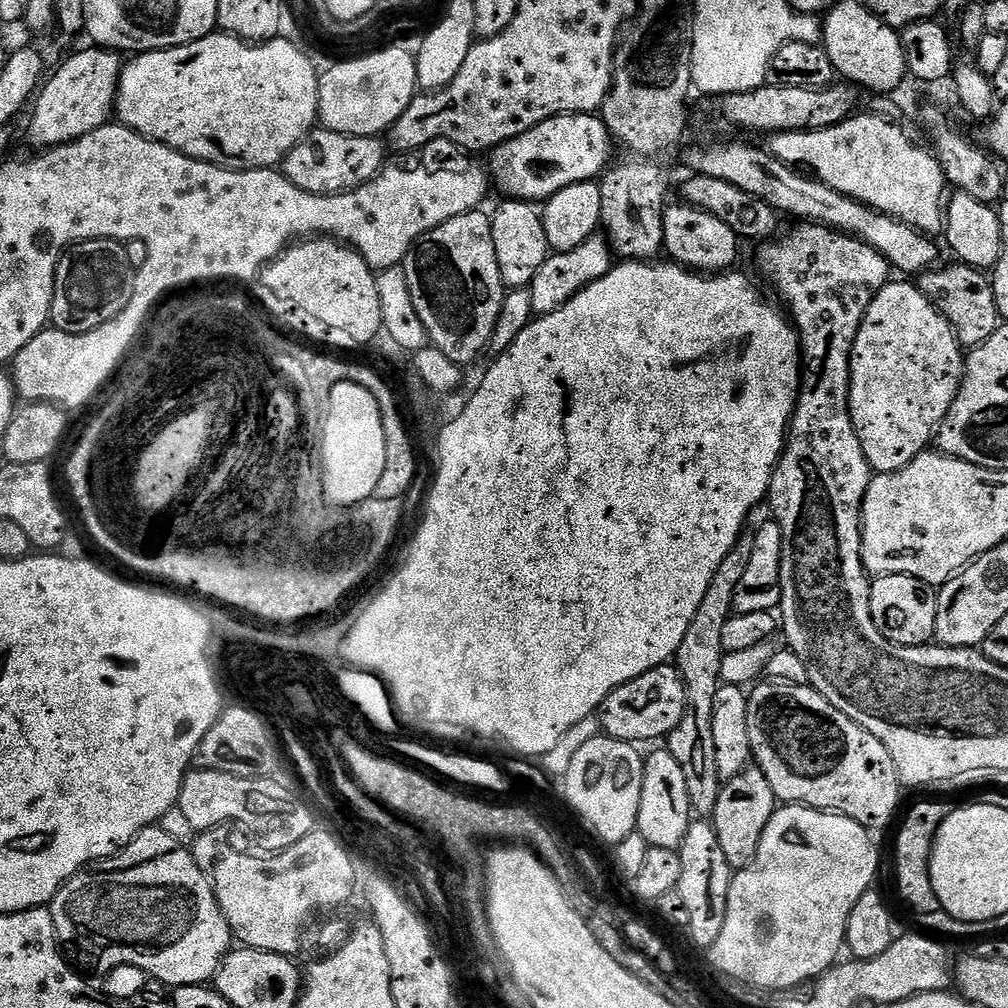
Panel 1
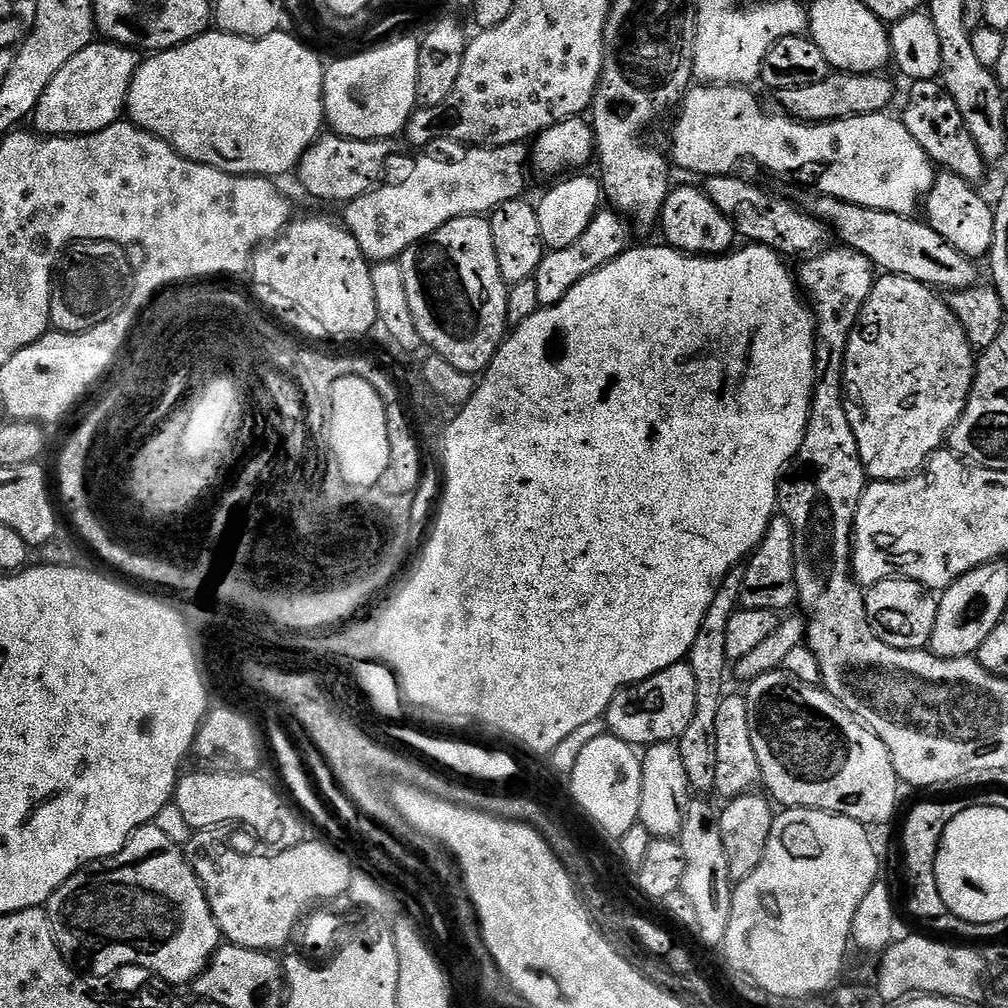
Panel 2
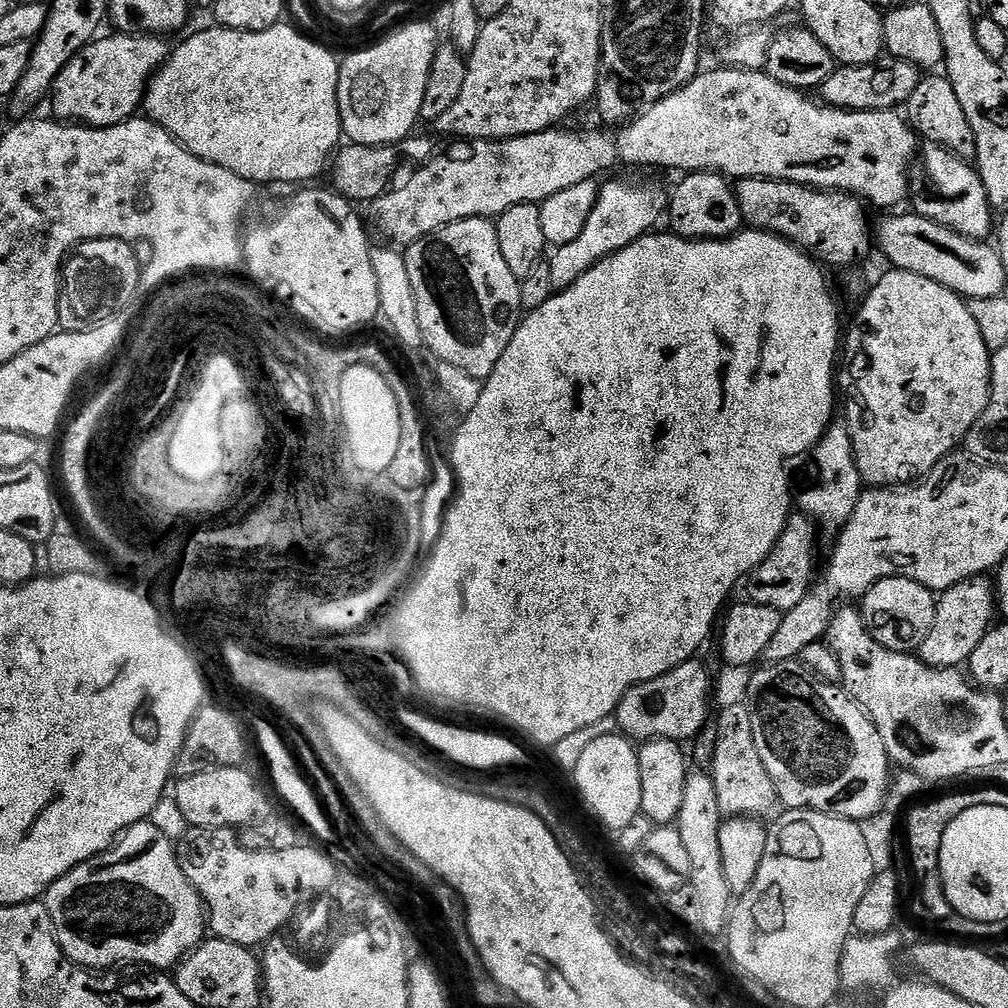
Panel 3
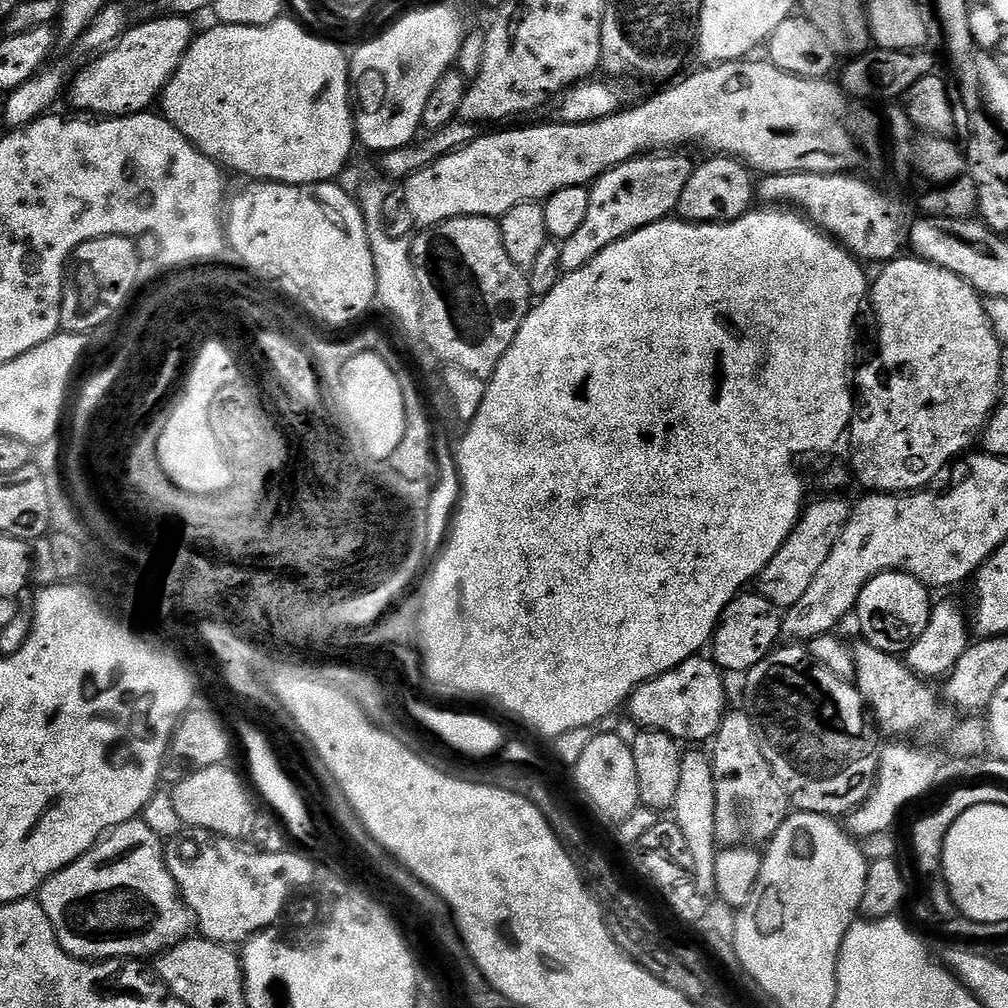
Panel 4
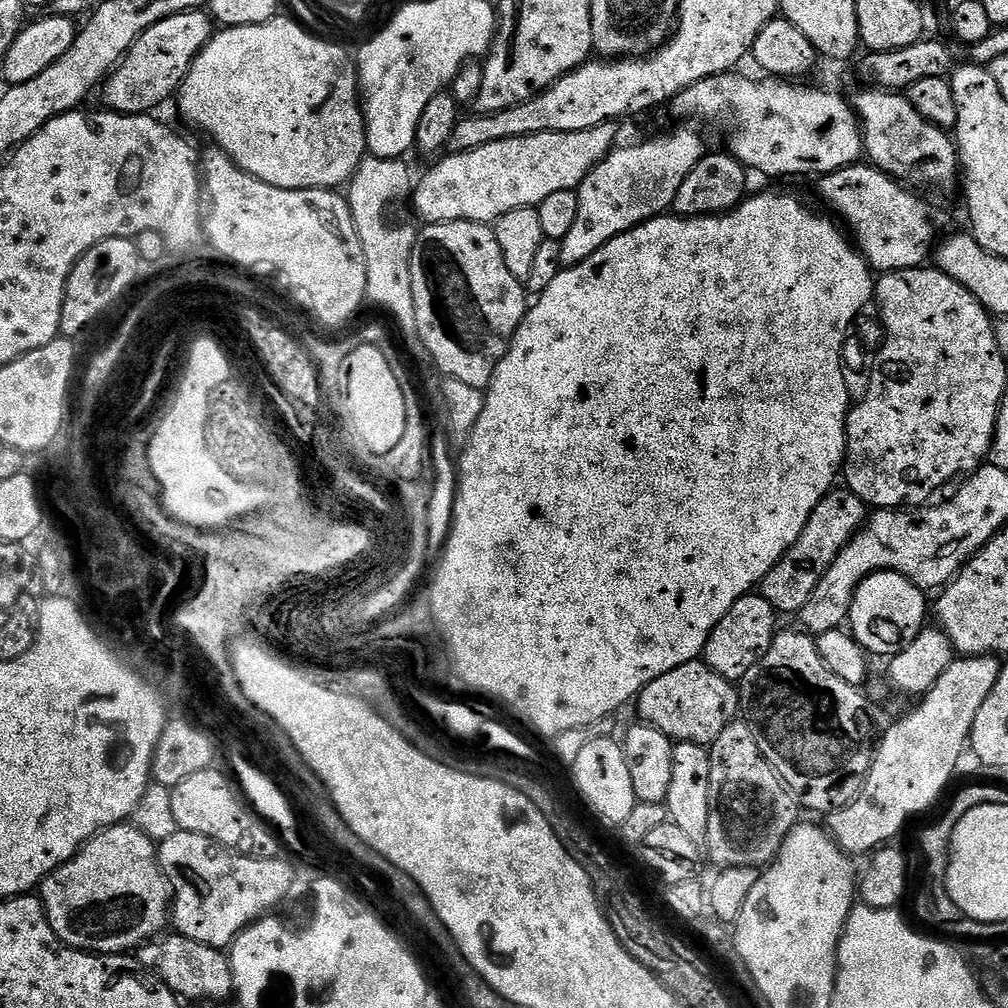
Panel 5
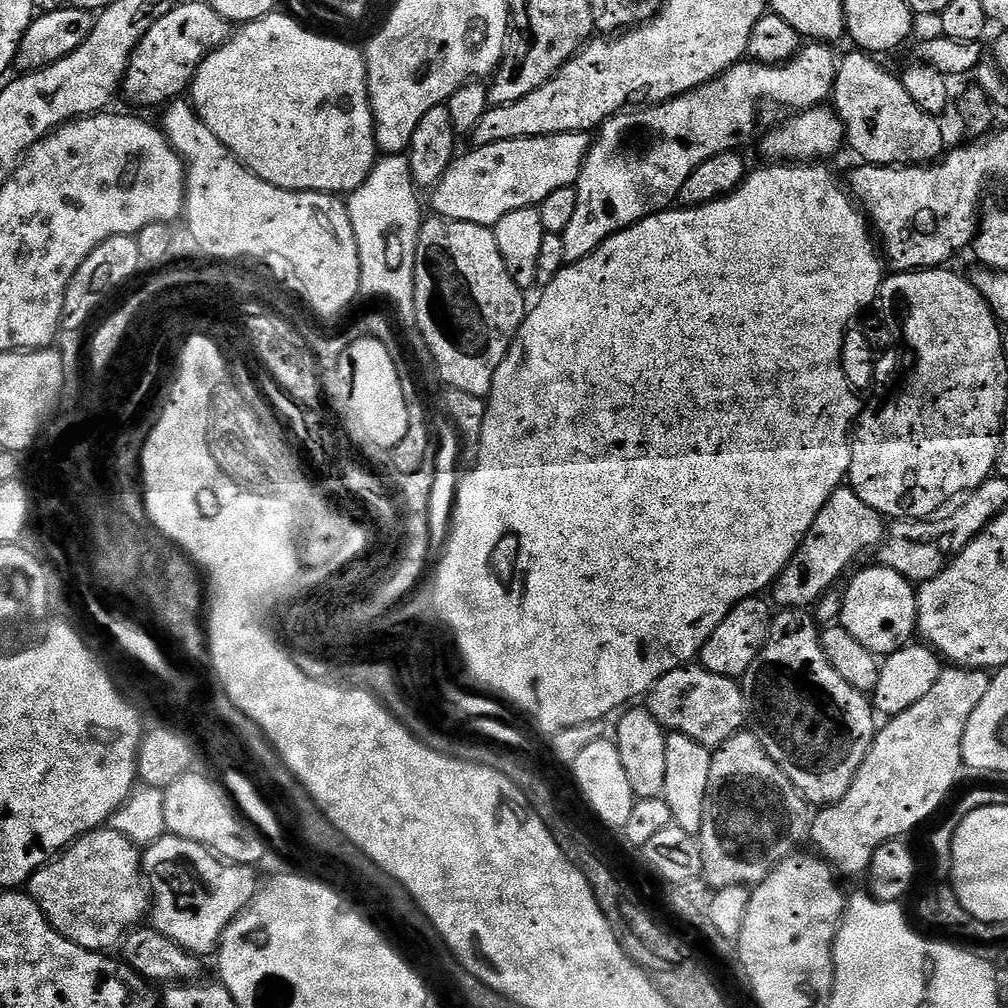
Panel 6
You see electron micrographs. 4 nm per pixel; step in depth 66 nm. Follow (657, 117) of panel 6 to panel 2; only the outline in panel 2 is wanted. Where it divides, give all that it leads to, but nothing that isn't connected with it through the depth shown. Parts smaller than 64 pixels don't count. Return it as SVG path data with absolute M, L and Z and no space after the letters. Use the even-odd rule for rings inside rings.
M615 210L604 211L597 211L590 226L586 226L586 234L582 234L578 242L573 242L571 246L566 246L562 250L545 251L534 277L542 306L562 302L562 298L566 298L566 294L570 294L570 290L578 286L582 278L586 278L594 270L598 270L604 264L609 264L611 260L628 251L630 247L628 239L631 238L633 232L629 221Z

